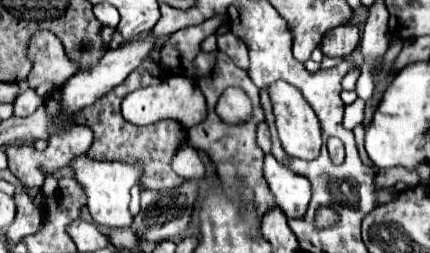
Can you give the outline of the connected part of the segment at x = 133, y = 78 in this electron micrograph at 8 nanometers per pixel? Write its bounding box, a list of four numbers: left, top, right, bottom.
[74,58,184,190]

